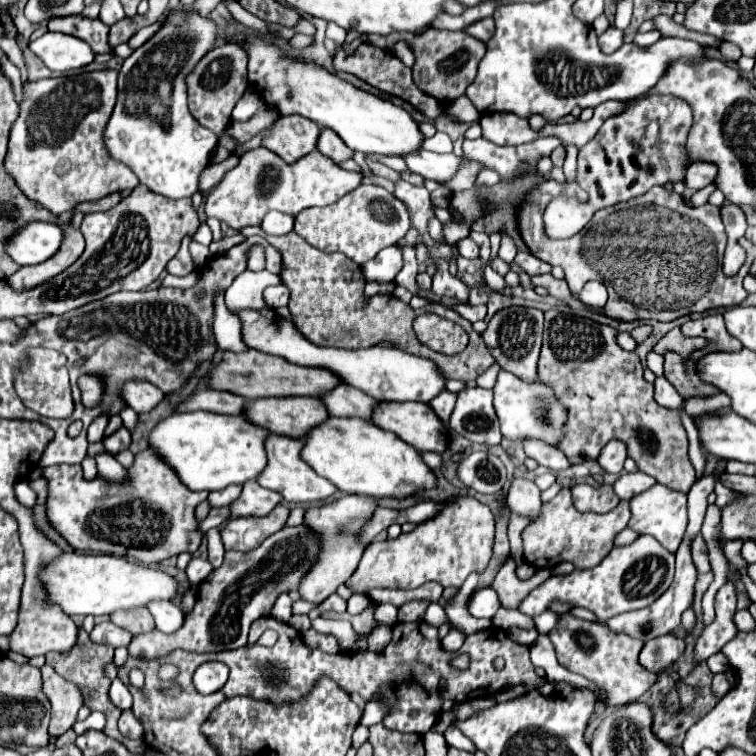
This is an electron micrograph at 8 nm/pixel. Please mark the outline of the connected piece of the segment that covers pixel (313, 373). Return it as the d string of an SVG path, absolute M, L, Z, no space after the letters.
M226 351L224 359L210 369L208 375L208 389L216 389L216 391L230 391L234 395L242 395L244 399L260 399L260 397L292 397L292 395L300 395L300 397L320 397L324 395L328 389L334 389L340 381L336 375L332 375L326 369L318 369L318 367L298 367L288 363L282 357L274 357L274 355L264 355L260 351L244 351L244 353L232 353Z

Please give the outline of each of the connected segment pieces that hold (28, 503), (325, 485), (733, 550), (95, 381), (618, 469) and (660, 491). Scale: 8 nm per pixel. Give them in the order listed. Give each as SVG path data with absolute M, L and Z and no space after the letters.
M24 479L16 483L14 495L16 495L16 499L18 499L24 507L34 507L34 503L36 503L36 493L28 487L28 481L24 481Z
M268 435L266 437L268 465L262 471L262 475L258 475L256 481L266 489L278 491L286 501L292 501L292 503L322 501L322 499L334 495L336 489L330 485L330 481L316 475L316 471L300 459L300 449L302 449L302 441L298 441L298 439L290 439L286 435Z
M732 539L732 541L726 541L726 543L724 543L726 559L728 559L736 569L748 565L748 563L740 557L740 547L742 547L742 543L744 543L744 539Z
M84 375L84 377L80 377L78 385L82 389L82 403L86 407L94 407L102 397L102 381L100 381L100 377Z
M610 441L598 455L598 463L606 473L622 473L626 461L626 445L622 441Z
M656 483L648 491L642 491L642 495L636 495L634 499L630 499L630 511L632 511L632 519L628 527L644 535L652 535L654 539L658 539L658 543L662 543L662 547L670 549L670 553L678 551L678 543L682 541L684 527L686 527L686 495L684 493L672 491L670 487L662 487L660 483Z

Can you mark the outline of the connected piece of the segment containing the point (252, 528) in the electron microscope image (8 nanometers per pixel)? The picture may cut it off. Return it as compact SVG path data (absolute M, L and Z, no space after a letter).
M276 505L266 517L238 517L230 519L230 523L222 529L224 549L234 551L252 551L266 537L280 531L288 519L288 509L284 505Z

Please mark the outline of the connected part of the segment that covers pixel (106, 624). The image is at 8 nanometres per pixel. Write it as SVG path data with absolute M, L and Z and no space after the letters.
M102 621L92 629L90 639L94 643L106 643L106 645L112 645L112 647L122 647L122 645L128 647L132 635L126 629L116 627L112 621Z

